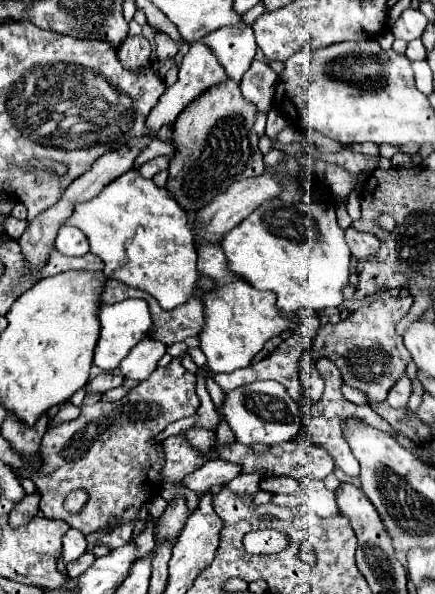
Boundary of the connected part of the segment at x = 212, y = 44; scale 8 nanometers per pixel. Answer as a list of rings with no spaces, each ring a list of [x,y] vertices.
[[[243,20],[231,28],[219,28],[203,38],[219,62],[223,64],[227,76],[233,80],[241,80],[241,76],[249,70],[249,64],[255,56],[255,32],[253,26],[245,24]]]

